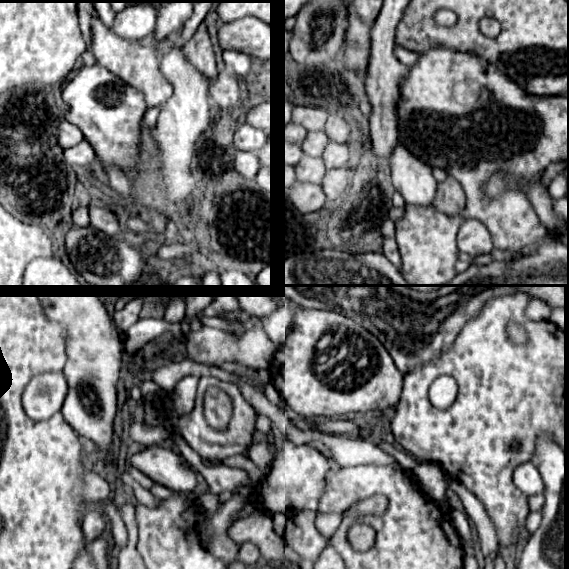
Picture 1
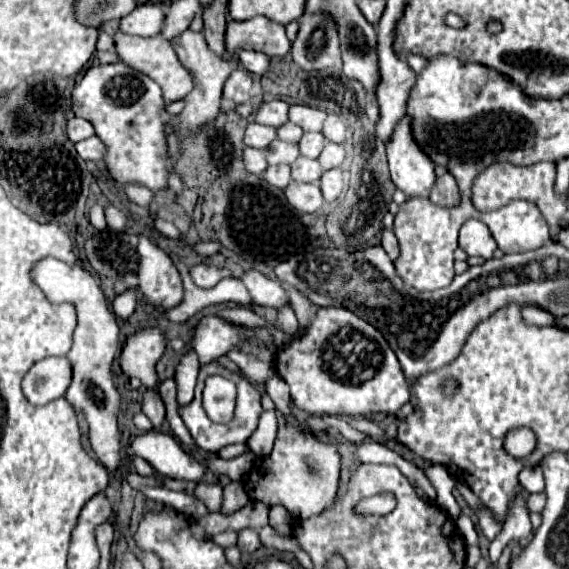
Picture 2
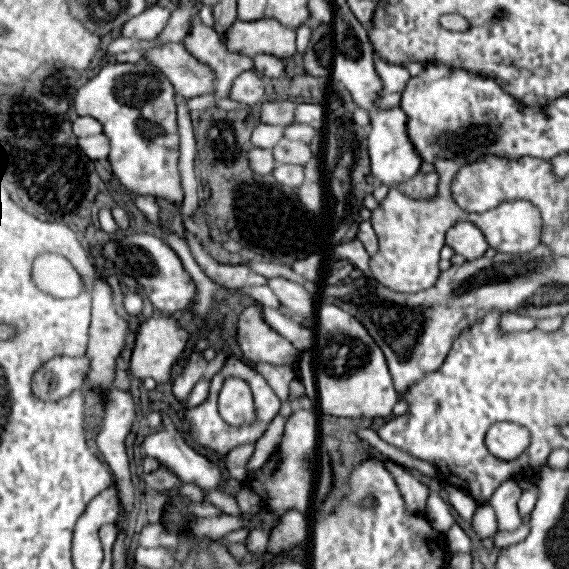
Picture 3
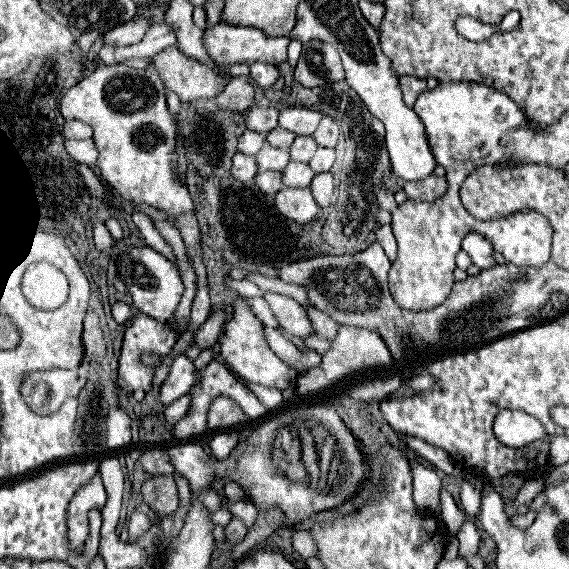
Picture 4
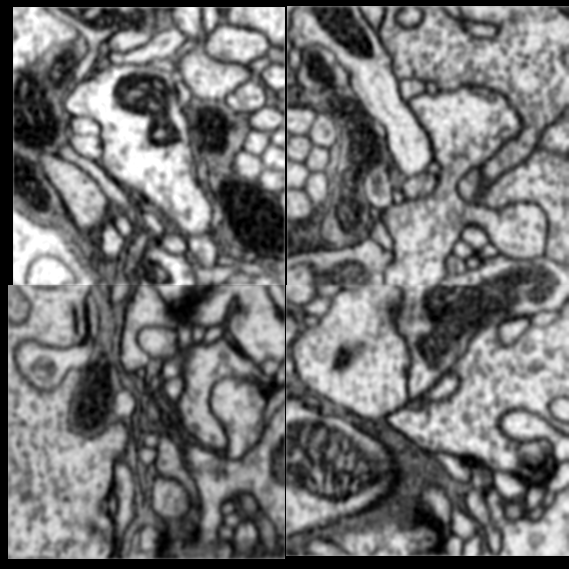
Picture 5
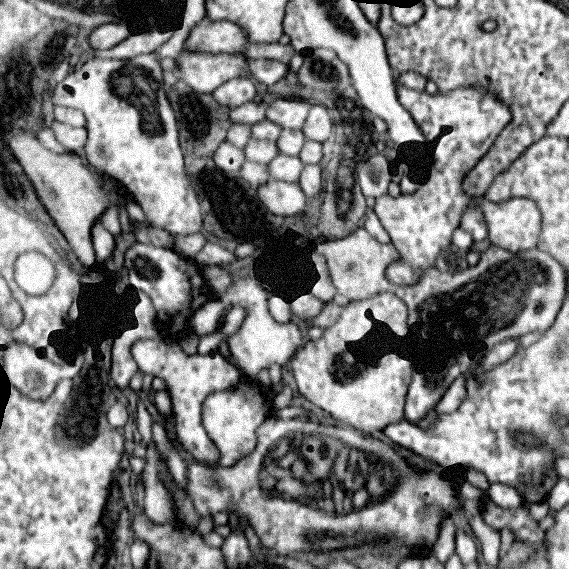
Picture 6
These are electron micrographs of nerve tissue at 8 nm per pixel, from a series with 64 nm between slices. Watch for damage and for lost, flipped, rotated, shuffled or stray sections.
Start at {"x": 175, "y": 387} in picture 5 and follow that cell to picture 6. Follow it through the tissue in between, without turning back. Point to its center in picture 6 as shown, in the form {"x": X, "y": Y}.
{"x": 163, "y": 401}

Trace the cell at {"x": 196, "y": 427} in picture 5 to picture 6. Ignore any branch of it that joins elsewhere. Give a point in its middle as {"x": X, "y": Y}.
{"x": 190, "y": 379}

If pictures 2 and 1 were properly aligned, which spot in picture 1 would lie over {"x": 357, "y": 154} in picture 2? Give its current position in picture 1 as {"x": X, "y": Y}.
{"x": 355, "y": 153}

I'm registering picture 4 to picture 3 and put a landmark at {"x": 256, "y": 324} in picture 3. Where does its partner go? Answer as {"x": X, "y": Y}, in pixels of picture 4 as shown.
{"x": 243, "y": 336}

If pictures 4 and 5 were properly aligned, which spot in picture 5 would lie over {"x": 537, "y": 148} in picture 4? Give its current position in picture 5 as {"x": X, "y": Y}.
{"x": 536, "y": 143}

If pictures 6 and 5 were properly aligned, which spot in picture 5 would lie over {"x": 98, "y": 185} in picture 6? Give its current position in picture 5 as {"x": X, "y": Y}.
{"x": 111, "y": 191}

